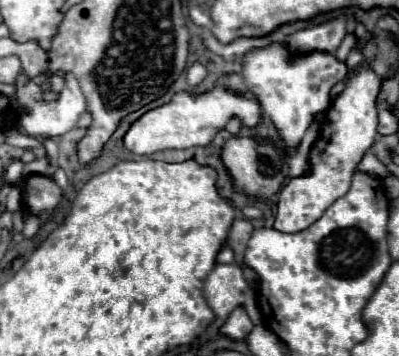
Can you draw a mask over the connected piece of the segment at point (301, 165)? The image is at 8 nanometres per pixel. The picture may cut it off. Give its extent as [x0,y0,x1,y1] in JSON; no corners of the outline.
[289,123,319,177]

